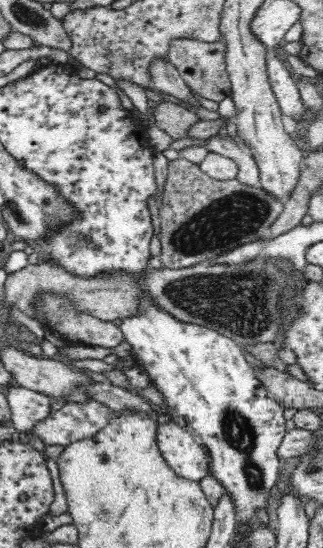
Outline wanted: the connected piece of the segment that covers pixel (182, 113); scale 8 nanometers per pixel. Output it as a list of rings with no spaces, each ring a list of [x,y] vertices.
[[[166,101],[157,104],[155,109],[153,113],[155,125],[173,139],[189,137],[188,131],[200,120],[198,114]]]

